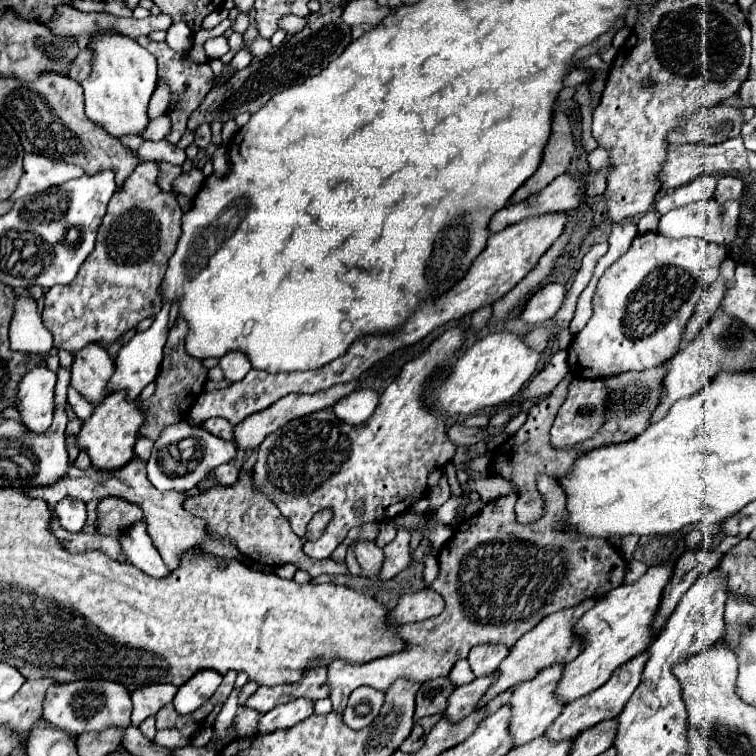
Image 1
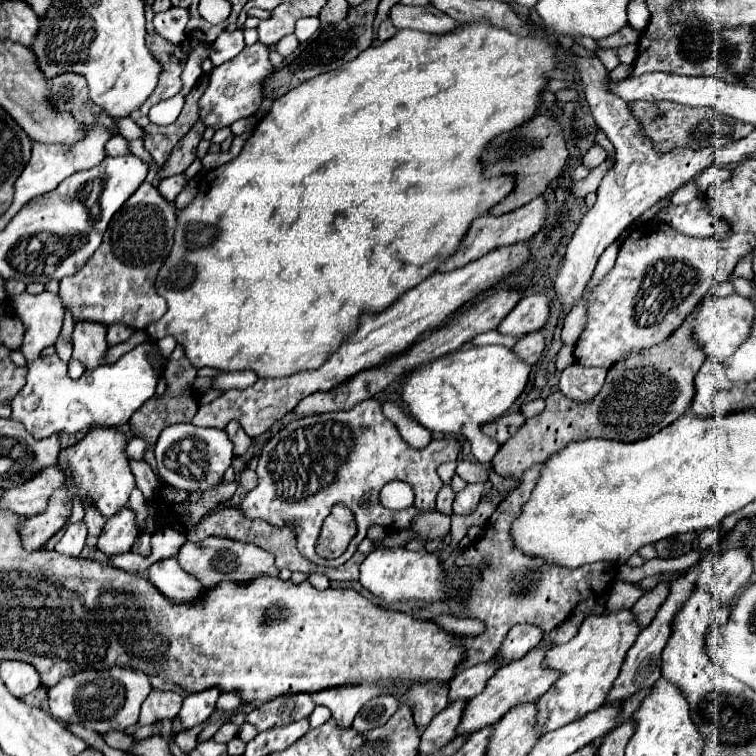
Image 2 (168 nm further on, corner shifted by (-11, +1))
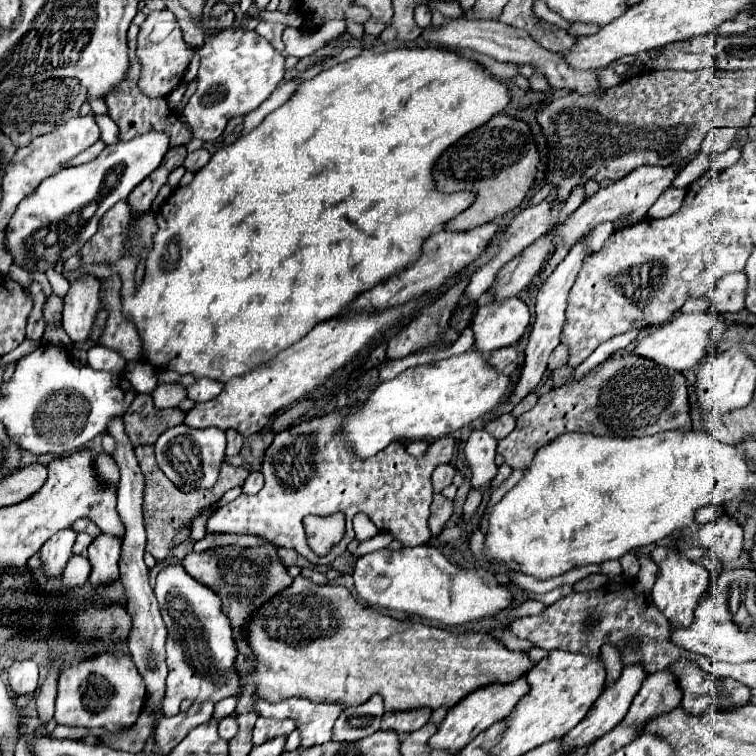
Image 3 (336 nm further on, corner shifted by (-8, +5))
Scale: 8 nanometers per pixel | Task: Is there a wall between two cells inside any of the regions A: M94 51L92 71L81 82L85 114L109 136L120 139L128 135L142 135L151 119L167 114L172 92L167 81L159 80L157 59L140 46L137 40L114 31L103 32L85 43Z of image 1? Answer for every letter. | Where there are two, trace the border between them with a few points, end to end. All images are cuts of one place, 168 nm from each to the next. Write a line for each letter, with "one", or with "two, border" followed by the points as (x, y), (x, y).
A: two, border (159, 80), (148, 103), (147, 112), (151, 118)

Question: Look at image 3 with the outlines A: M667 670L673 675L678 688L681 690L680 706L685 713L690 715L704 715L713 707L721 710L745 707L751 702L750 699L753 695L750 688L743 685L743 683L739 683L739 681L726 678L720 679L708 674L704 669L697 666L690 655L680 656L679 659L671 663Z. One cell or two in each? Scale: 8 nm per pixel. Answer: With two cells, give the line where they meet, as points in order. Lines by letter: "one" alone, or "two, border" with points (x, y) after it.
A: one

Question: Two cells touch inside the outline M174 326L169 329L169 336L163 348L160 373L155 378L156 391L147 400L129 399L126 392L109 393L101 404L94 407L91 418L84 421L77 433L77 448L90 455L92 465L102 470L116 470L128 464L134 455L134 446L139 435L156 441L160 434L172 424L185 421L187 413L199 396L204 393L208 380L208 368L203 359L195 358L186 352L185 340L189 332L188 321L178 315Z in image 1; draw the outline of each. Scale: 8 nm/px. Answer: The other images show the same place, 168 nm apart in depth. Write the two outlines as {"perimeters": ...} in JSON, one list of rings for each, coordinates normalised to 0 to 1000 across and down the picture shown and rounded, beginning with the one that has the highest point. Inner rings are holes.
{"perimeters":[[[[235,417],[231,425],[230,431],[224,435],[224,444],[216,460],[212,493],[205,500],[206,517],[194,529],[181,528],[183,536],[192,546],[192,558],[185,566],[184,575],[201,583],[212,579],[214,570],[222,567],[228,561],[245,557],[255,534],[270,520],[270,511],[275,503],[275,487],[267,481],[269,475],[258,474],[246,466],[245,450],[250,439],[249,425],[239,417]]],[[[167,519],[144,520],[134,534],[124,538],[120,553],[111,557],[102,573],[102,593],[119,602],[122,615],[135,622],[153,622],[169,614],[177,602],[177,590],[183,583],[185,566],[192,558],[192,546],[181,528],[171,528]]]]}

